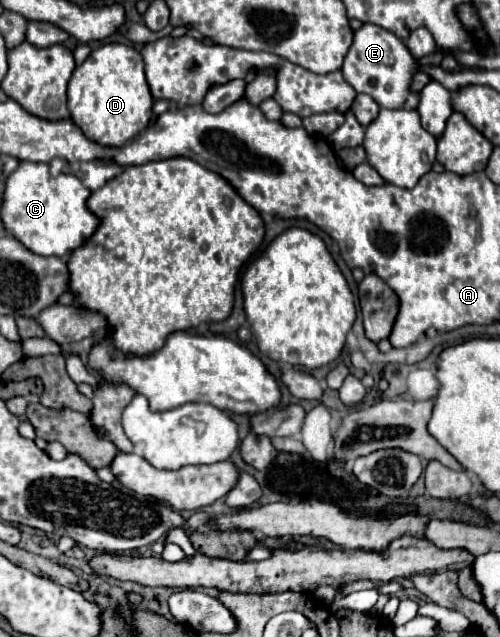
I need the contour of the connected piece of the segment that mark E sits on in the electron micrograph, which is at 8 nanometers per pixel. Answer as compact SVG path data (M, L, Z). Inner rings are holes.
M364 23L354 33L354 41L344 57L342 73L346 83L350 83L356 93L370 95L380 105L380 109L400 109L410 93L410 83L418 67L418 61L412 57L402 39L380 25Z

